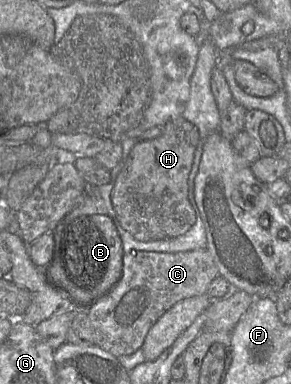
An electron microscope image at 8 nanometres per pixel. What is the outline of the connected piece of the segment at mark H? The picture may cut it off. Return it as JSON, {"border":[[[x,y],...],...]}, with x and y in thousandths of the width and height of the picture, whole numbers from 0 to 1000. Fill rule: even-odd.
{"border":[[[619,302],[567,323],[546,357],[485,367],[457,383],[430,435],[405,456],[385,523],[419,591],[467,625],[505,630],[608,620],[643,607],[670,583],[670,547],[646,516],[646,461],[684,370],[677,331]]]}

